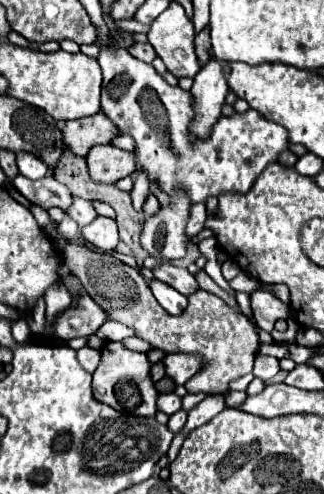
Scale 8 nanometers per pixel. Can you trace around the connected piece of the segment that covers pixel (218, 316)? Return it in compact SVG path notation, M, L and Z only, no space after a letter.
M69 242L63 256L64 264L81 280L85 290L93 294L93 300L99 306L105 306L109 314L113 314L113 320L135 328L137 336L151 342L153 348L165 352L201 354L205 358L205 368L185 384L191 394L227 394L227 384L231 380L253 370L253 360L259 348L257 330L247 320L247 316L231 310L221 298L199 290L197 294L193 294L193 298L189 298L185 314L171 316L161 310L159 302L153 298L153 292L135 268L119 262L113 256L95 254L78 243Z

